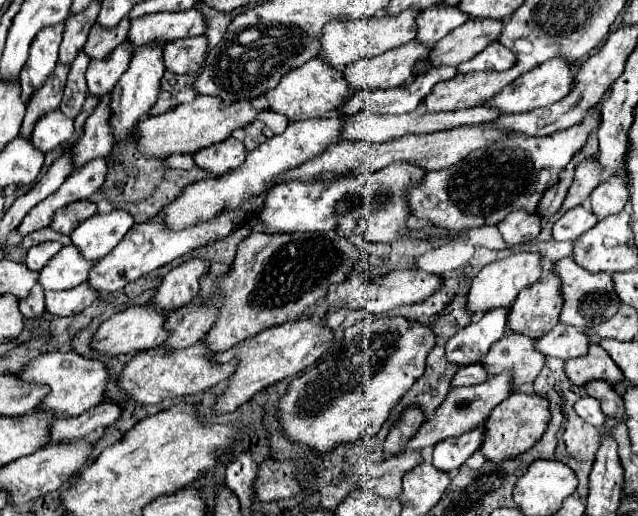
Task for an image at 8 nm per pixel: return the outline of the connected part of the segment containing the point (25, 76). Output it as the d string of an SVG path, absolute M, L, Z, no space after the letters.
M64 23L44 27L34 43L30 45L30 57L26 65L20 71L20 81L22 81L22 97L28 103L28 97L34 93L38 85L44 83L44 79L50 77L50 73L56 67L58 61L58 47L62 43L64 35Z

